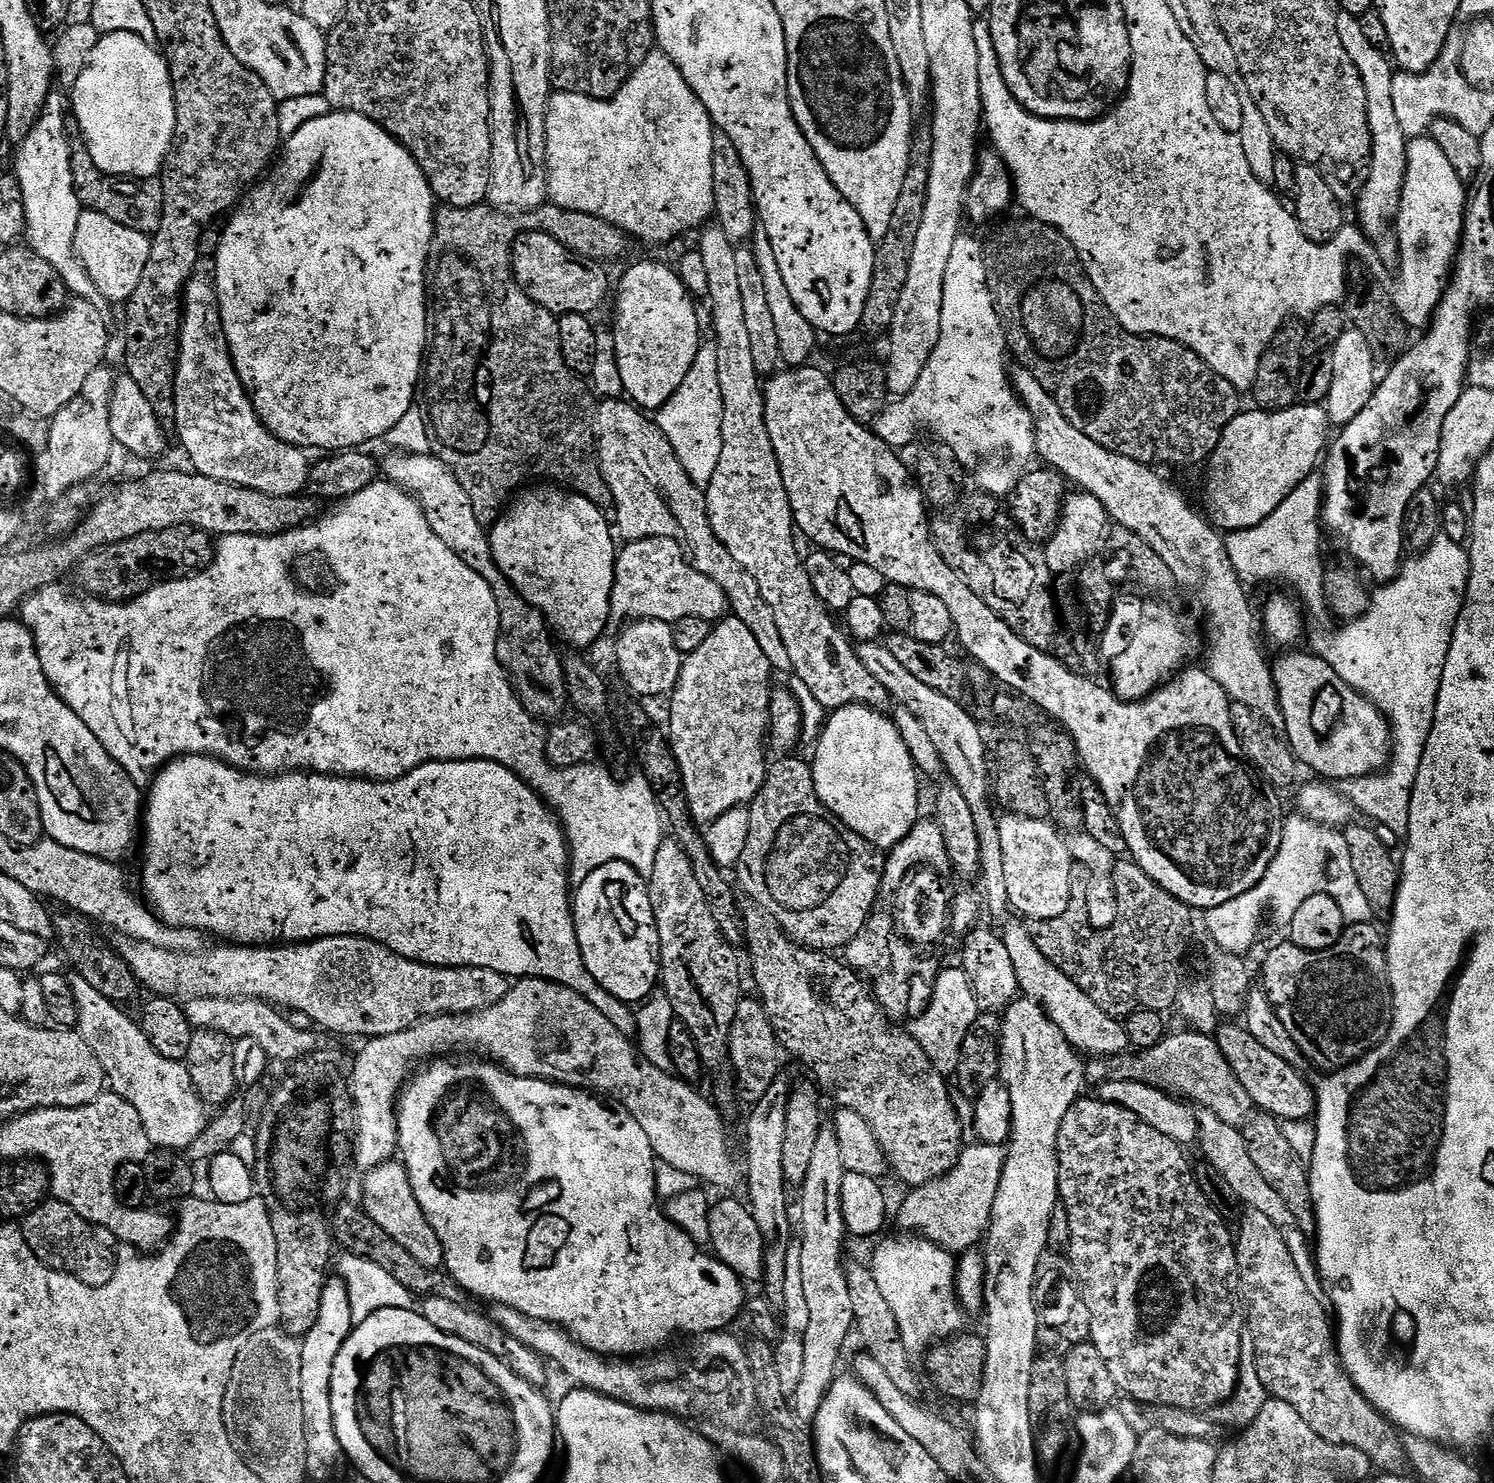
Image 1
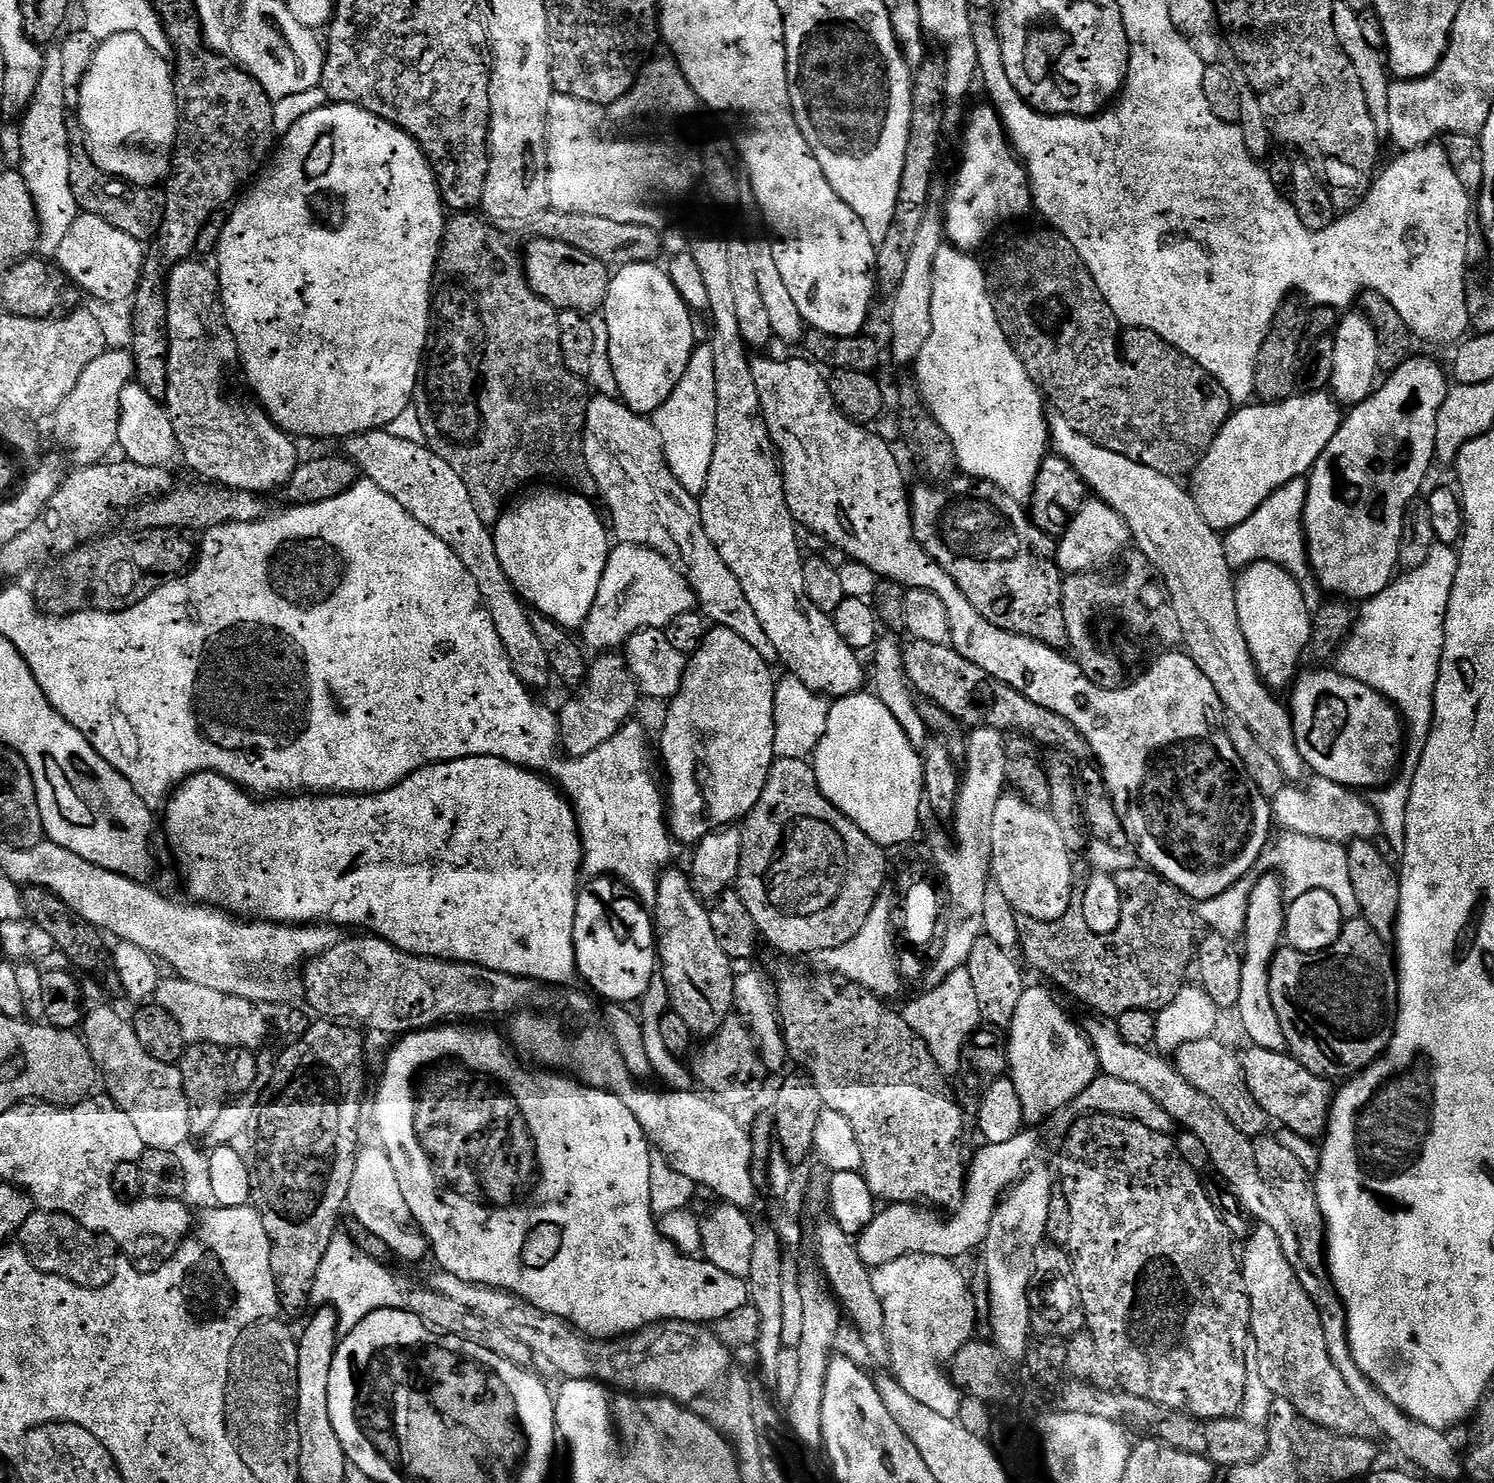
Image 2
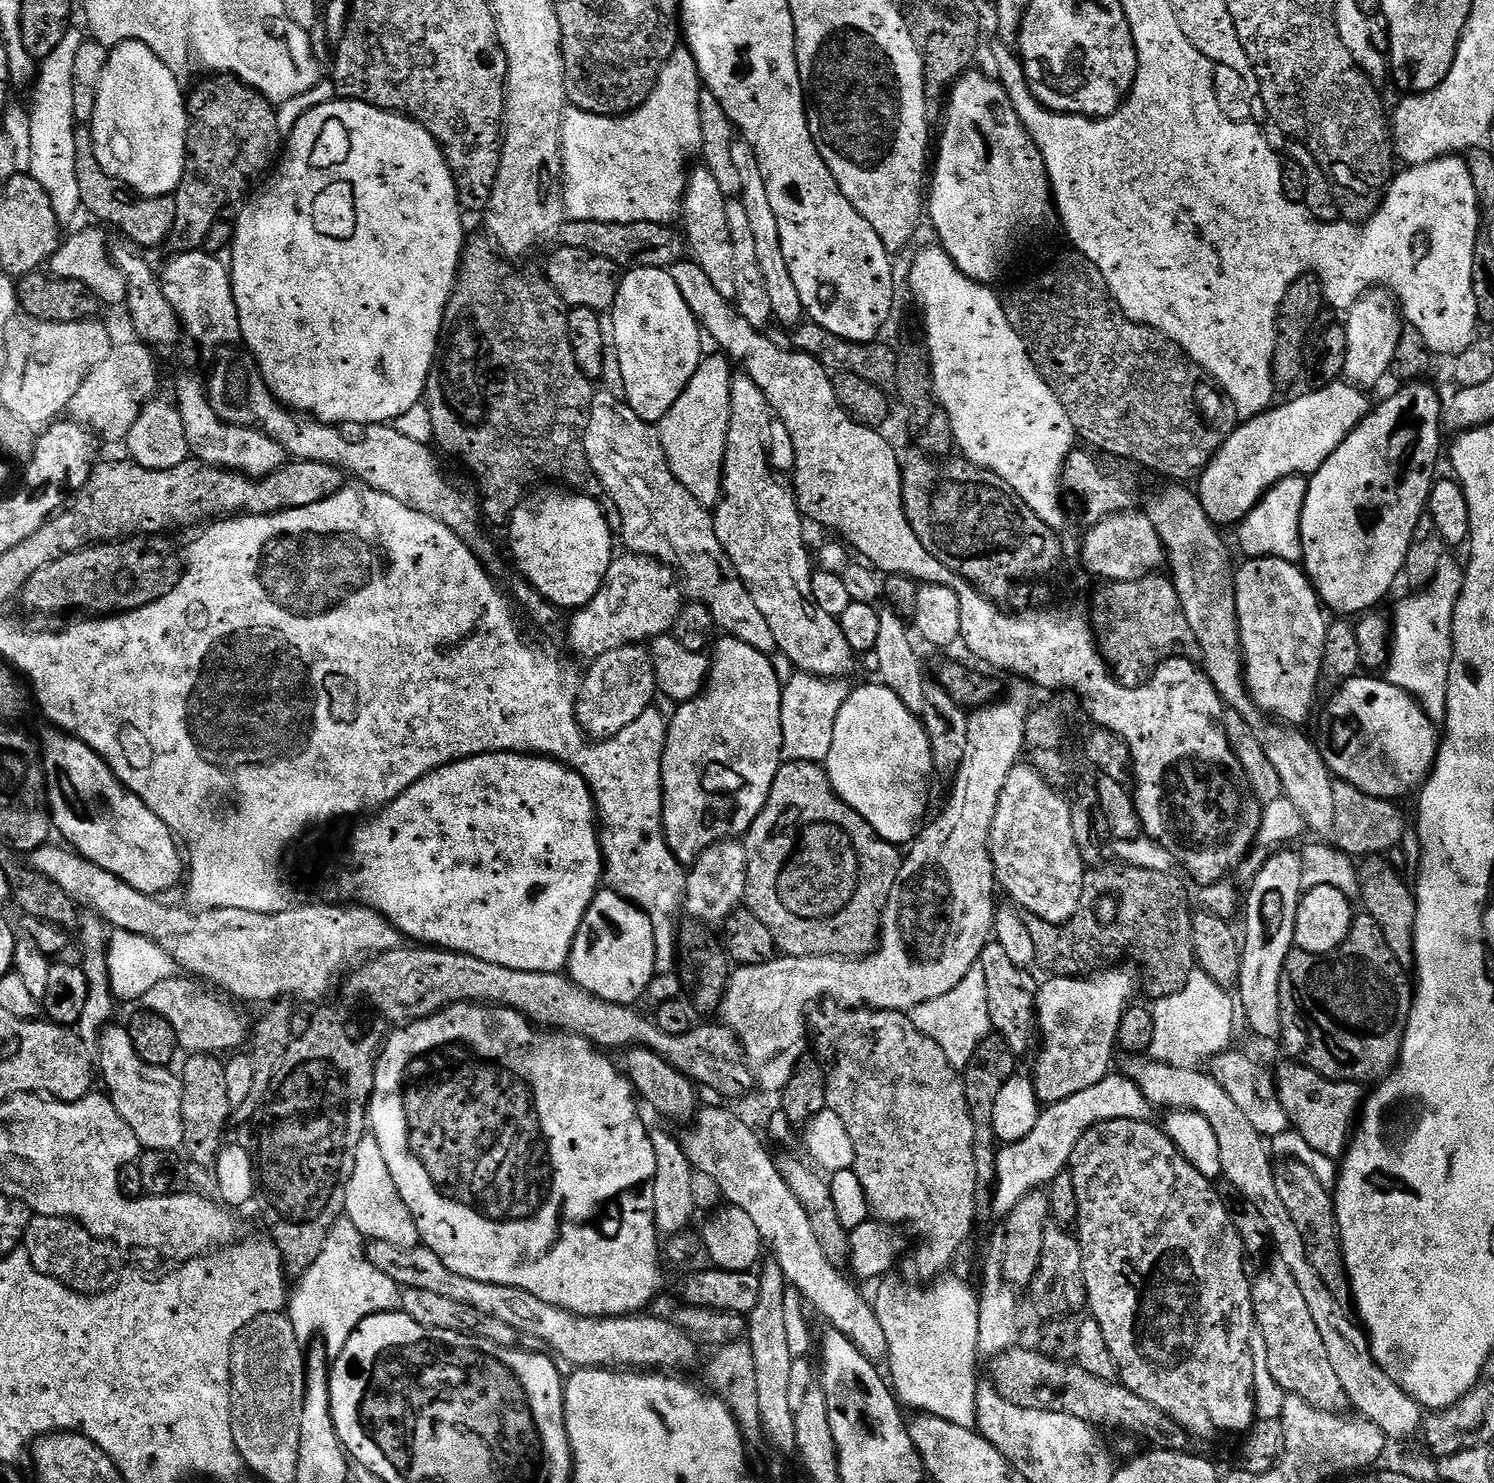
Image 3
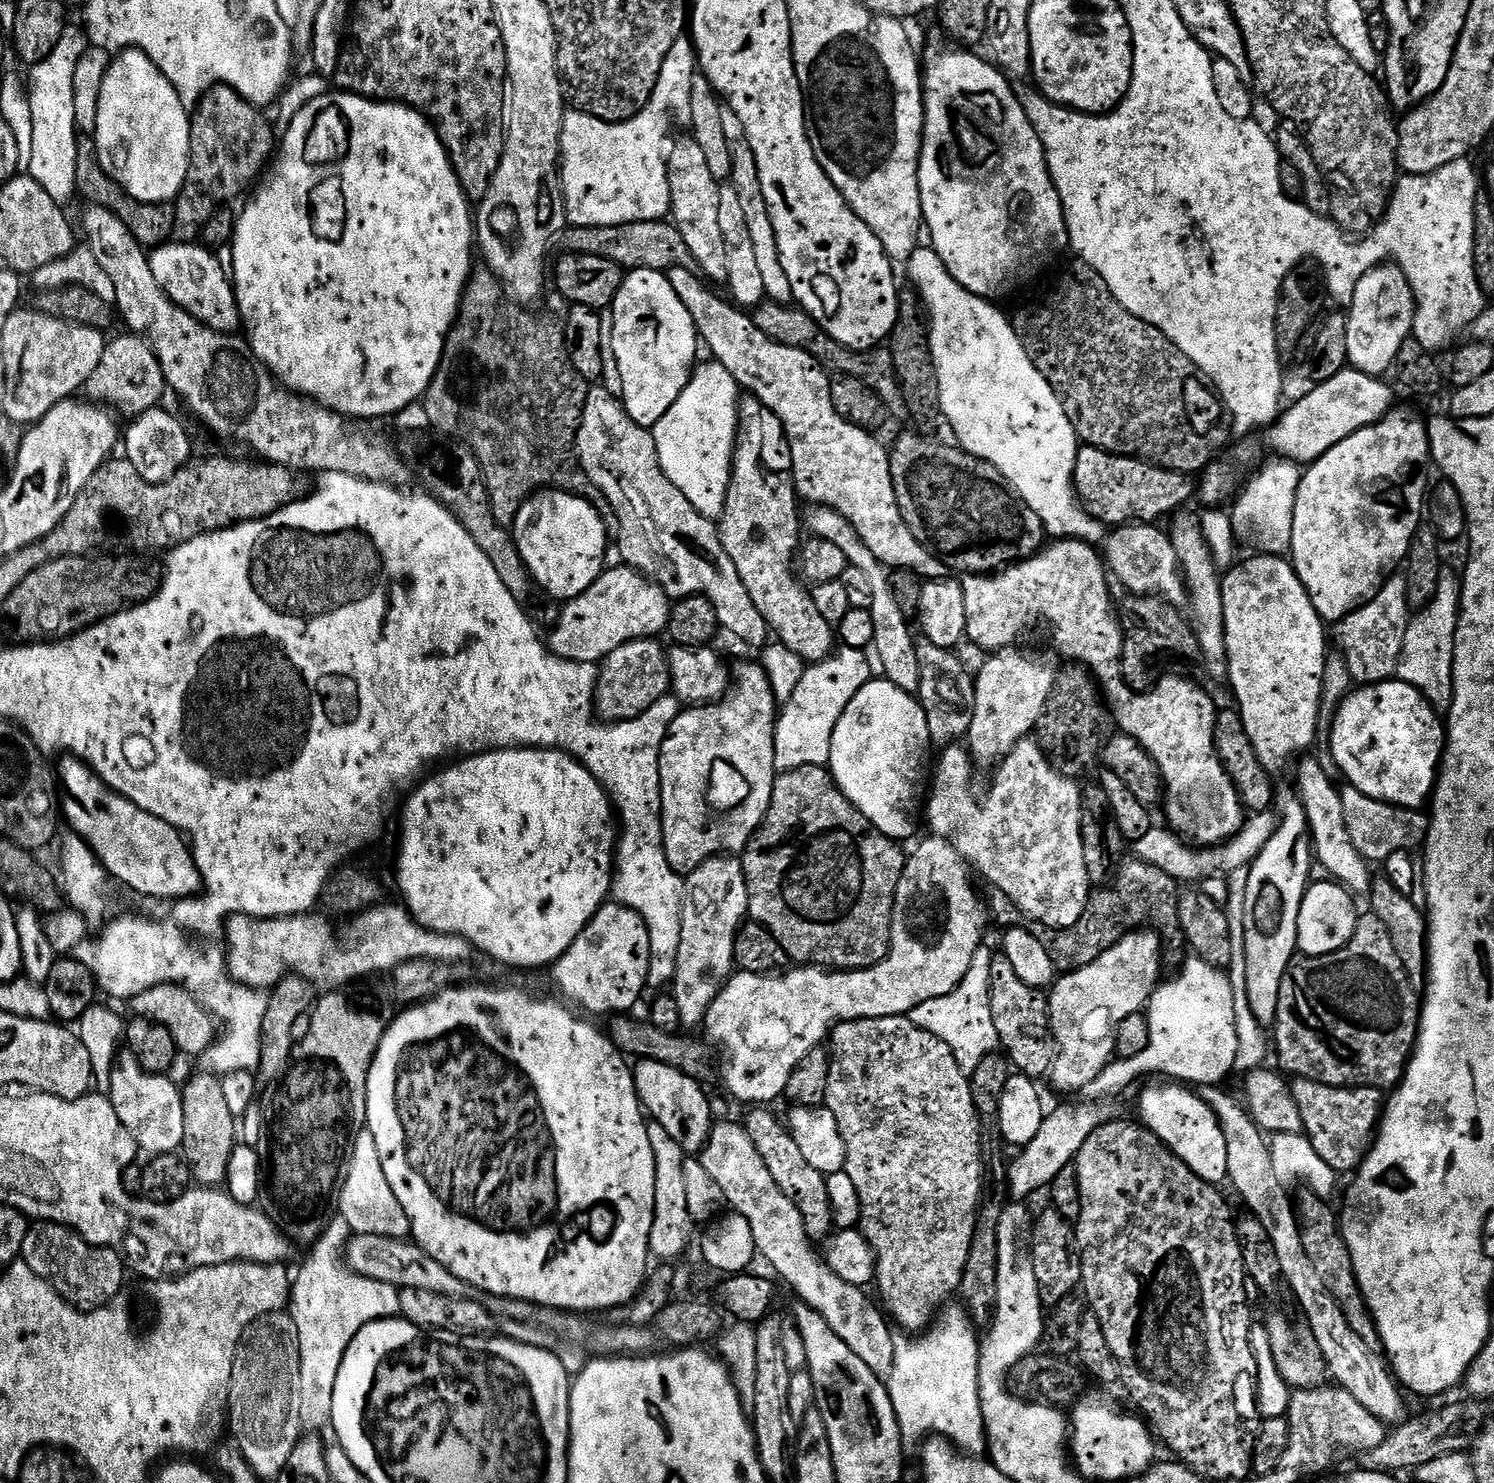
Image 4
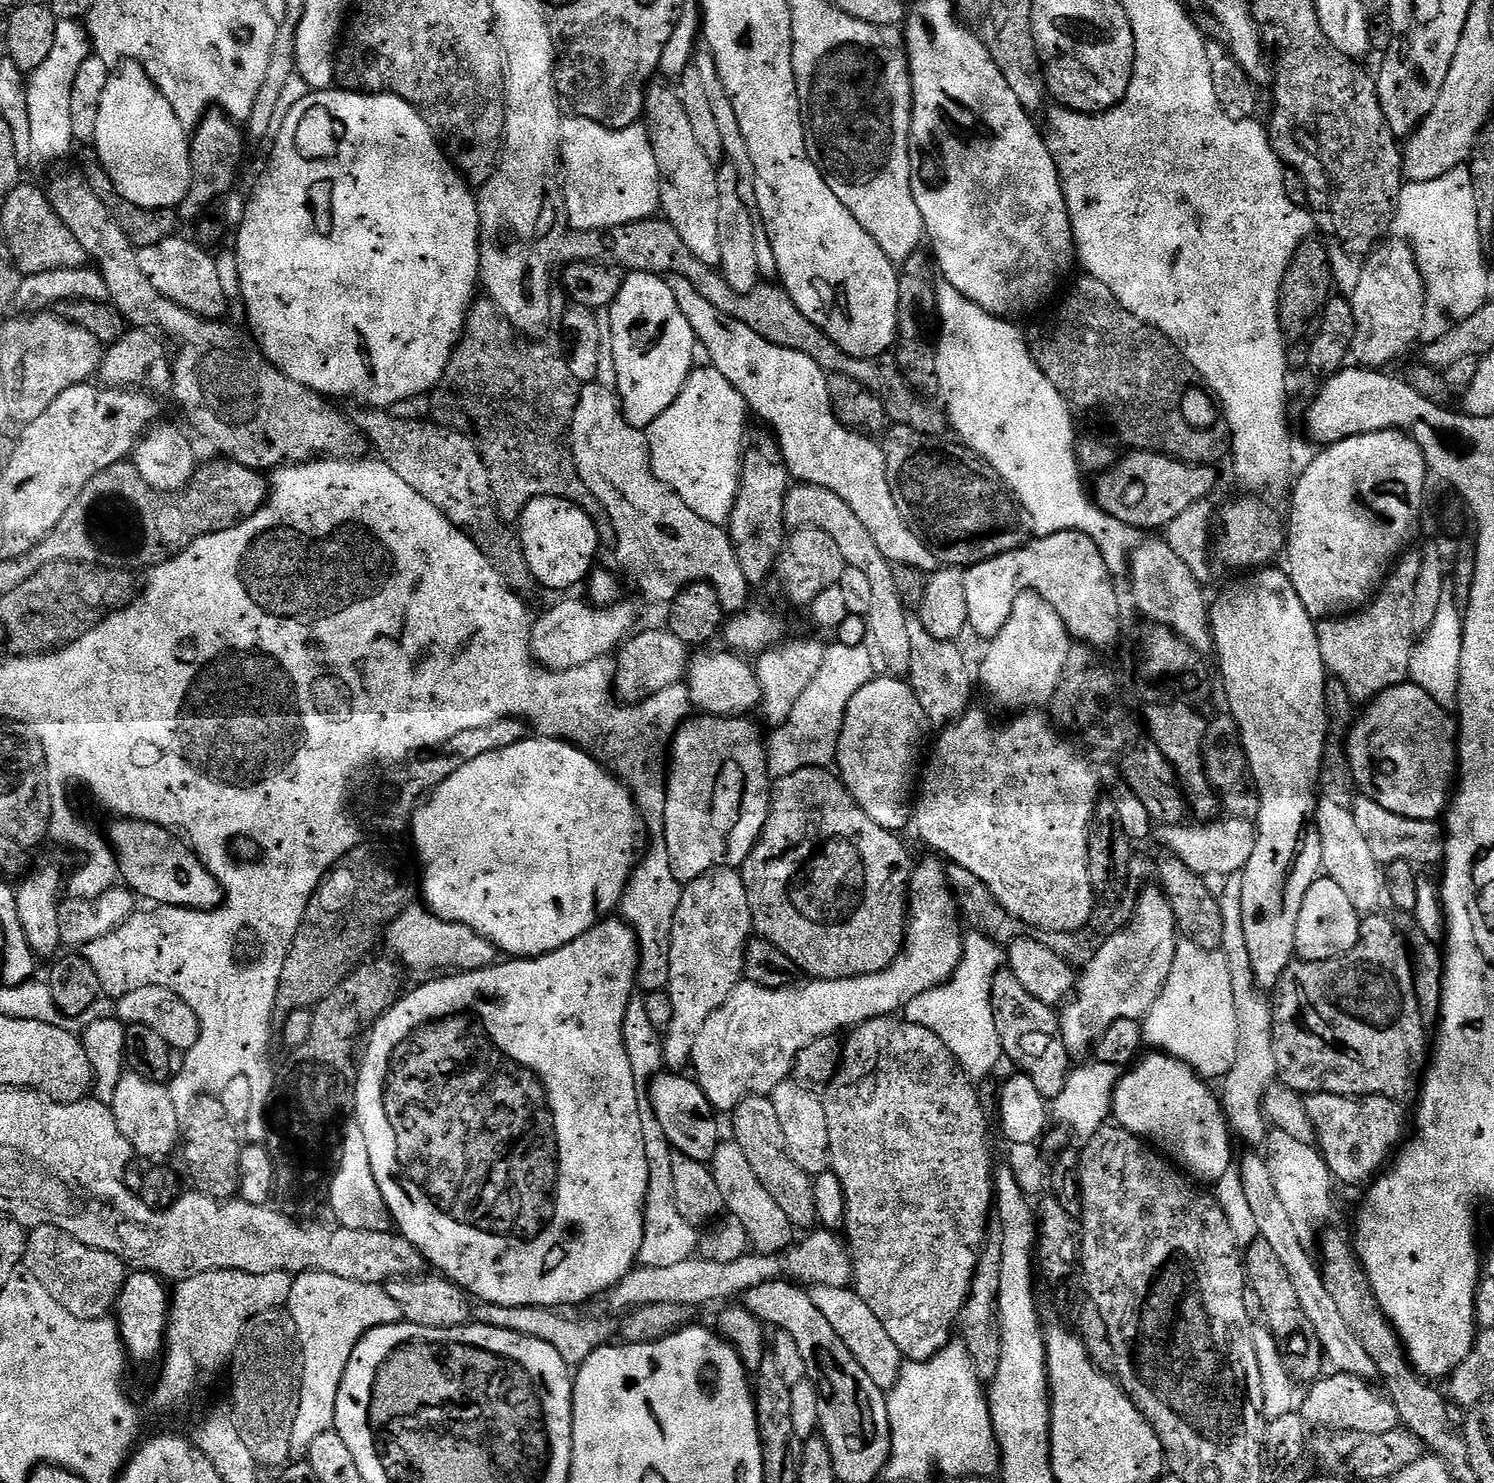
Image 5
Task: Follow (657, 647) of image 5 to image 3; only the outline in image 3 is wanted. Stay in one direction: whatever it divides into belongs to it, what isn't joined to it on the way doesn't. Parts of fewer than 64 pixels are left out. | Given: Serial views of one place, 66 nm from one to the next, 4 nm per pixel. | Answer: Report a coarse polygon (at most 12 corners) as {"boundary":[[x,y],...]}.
{"boundary":[[627,644],[591,661],[576,721],[593,741],[653,707],[652,653]]}

